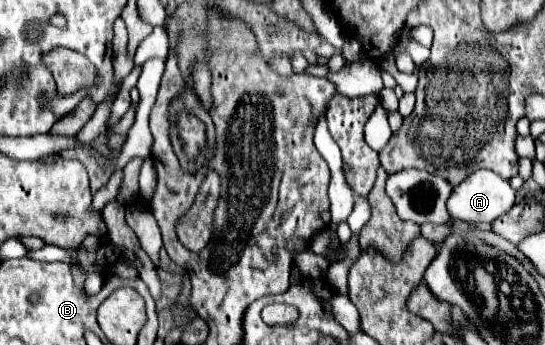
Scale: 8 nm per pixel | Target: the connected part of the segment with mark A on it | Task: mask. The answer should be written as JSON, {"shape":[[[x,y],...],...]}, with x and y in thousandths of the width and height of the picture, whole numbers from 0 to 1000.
{"shape":[[[879,490],[857,513],[846,536],[839,536],[820,583],[820,606],[828,629],[857,641],[857,646],[905,646],[919,623],[927,623],[945,594],[945,554],[938,548],[934,525],[923,525],[912,501],[897,490]]]}

